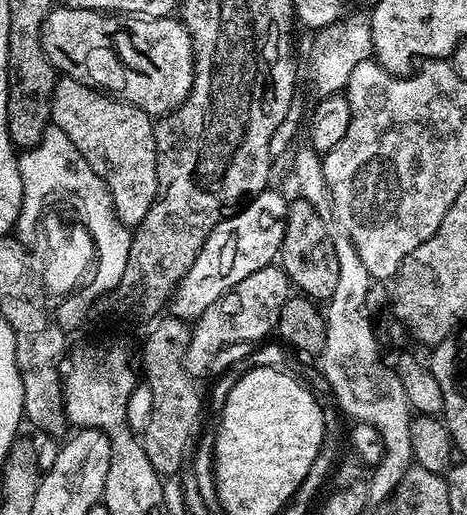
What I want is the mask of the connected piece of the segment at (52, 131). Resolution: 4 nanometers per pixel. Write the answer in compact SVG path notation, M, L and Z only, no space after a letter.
M50 125L47 126L44 137L34 147L25 148L18 155L18 168L20 169L20 181L23 192L39 193L44 189L54 186L62 186L73 191L79 191L85 199L87 218L90 222L90 231L94 231L94 239L98 239L102 251L102 263L99 265L98 280L92 285L90 291L85 292L84 298L87 304L101 300L120 281L120 273L124 273L124 265L128 265L128 249L130 248L131 228L125 227L114 212L110 190L104 185L102 178L95 173L92 165L68 141L68 133L64 129Z

